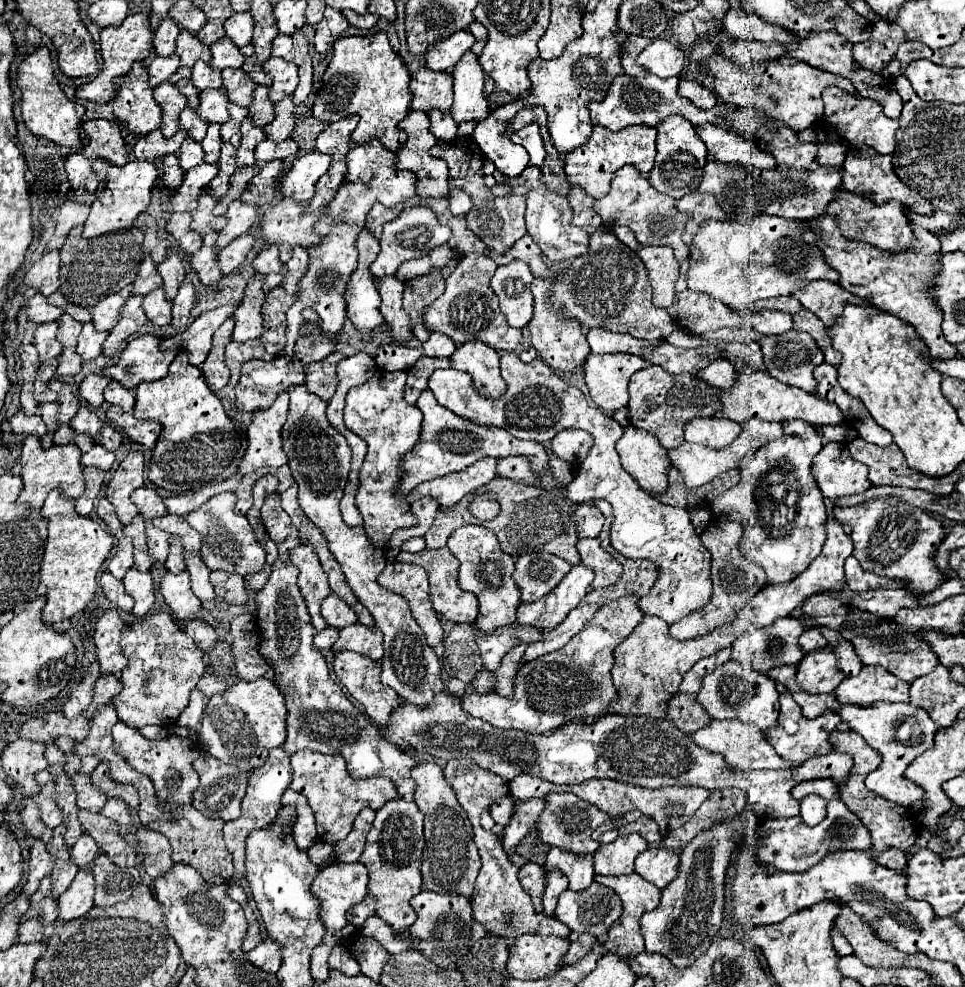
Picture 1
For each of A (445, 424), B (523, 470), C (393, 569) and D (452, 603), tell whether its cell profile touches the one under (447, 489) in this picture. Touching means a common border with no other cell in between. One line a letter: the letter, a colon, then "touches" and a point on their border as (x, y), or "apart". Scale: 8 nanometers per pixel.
A: touches (450, 472)
B: touches (496, 467)
C: apart
D: apart

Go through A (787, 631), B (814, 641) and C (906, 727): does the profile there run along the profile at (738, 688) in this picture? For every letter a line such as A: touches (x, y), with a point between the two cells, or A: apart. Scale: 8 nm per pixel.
A: touches (748, 665)
B: apart
C: touches (772, 679)

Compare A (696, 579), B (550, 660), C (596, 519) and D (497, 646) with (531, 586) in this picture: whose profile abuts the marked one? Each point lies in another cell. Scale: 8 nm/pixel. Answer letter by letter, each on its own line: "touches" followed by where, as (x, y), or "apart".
A: apart
B: apart
C: apart
D: apart

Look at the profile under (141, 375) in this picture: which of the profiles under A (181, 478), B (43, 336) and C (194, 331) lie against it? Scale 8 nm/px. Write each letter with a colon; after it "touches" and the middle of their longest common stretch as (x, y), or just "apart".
A: touches (162, 376)
B: apart
C: touches (167, 349)

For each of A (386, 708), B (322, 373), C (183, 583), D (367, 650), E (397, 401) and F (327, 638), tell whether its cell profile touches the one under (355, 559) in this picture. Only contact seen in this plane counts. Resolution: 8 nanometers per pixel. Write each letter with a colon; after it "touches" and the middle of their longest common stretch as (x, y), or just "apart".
A: touches (386, 684)
B: touches (314, 393)
C: apart
D: touches (382, 640)
E: touches (369, 539)
F: apart

